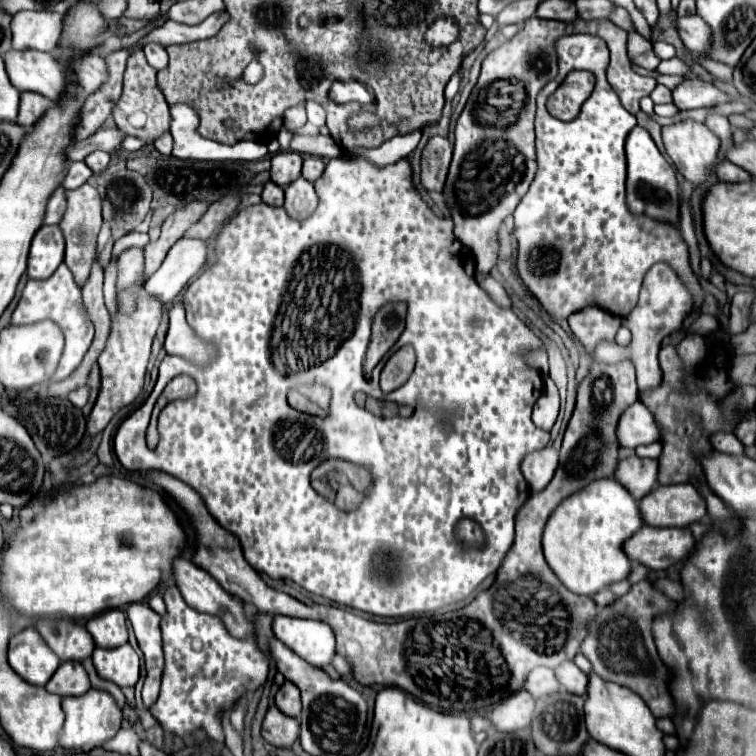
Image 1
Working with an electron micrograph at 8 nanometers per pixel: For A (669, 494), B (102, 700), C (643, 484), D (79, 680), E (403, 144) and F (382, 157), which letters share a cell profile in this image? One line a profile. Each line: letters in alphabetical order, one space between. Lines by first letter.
A
B
C
D
E F

